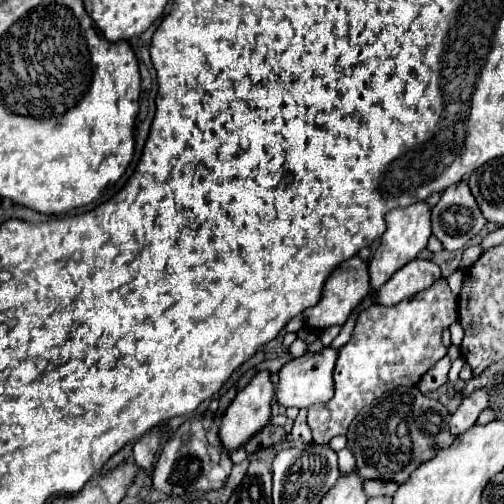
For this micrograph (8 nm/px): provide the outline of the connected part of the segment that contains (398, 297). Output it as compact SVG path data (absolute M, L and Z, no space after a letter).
M415 259L401 267L379 291L377 303L381 305L395 305L411 295L431 287L435 279L441 277L441 269L429 259Z

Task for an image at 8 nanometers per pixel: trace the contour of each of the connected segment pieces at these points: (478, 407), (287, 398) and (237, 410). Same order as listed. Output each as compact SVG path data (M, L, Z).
M483 389L475 391L471 397L467 397L467 399L459 405L459 409L451 415L451 421L449 421L451 433L453 433L453 435L461 435L461 433L467 431L469 427L473 427L475 421L477 421L477 417L479 417L479 413L481 413L483 409L487 409L487 405L489 405L489 399L487 399L487 393L485 393Z
M325 347L321 353L305 353L299 359L287 361L279 371L279 385L277 385L277 401L283 407L297 407L307 409L317 403L327 403L333 397L333 367L335 367L337 351Z
M269 371L255 373L255 377L249 381L249 385L237 393L237 397L233 399L233 403L225 411L221 425L219 425L219 439L225 447L225 451L231 453L231 451L243 447L251 437L255 437L269 423L273 395L275 395L275 387L269 381Z

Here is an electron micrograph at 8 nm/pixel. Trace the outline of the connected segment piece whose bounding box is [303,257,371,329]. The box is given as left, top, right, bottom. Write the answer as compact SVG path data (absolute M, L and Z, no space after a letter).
M359 257L347 259L345 263L341 263L331 277L327 279L325 287L323 287L323 297L315 307L309 307L307 311L303 311L305 317L305 325L309 325L311 329L327 329L331 325L343 325L349 317L349 313L363 301L363 297L367 297L371 291L369 287L369 273L367 273L367 263L361 261Z

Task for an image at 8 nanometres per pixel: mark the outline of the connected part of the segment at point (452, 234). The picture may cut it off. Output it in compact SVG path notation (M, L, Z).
M459 181L443 191L439 203L431 209L433 235L447 251L457 251L475 237L487 223L481 215L467 181Z

